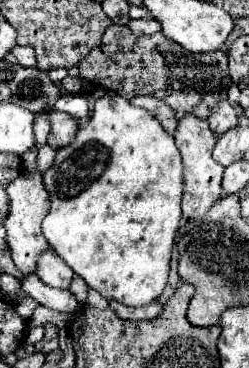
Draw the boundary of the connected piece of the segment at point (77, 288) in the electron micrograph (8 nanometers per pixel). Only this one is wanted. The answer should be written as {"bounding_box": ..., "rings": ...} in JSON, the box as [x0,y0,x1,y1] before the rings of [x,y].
{"bounding_box":[69,276,87,306],"rings":[[[75,276],[75,278],[73,278],[73,282],[71,282],[71,288],[69,288],[69,290],[75,294],[75,298],[77,298],[79,306],[87,304],[87,284],[85,284],[79,276]]]}

